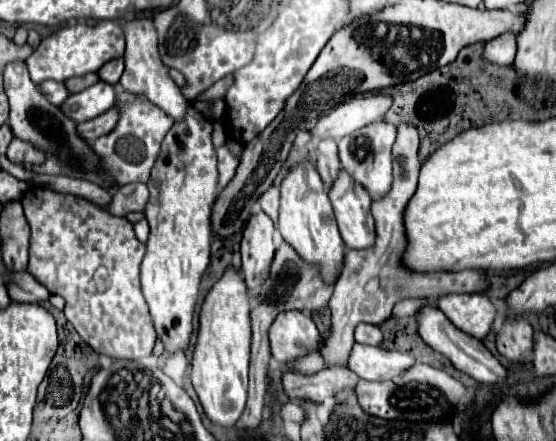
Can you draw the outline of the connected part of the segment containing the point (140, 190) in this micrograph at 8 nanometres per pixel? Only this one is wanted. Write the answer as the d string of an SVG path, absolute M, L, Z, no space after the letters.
M126 184L114 192L112 204L106 208L116 216L126 216L128 212L142 212L148 202L146 184Z

